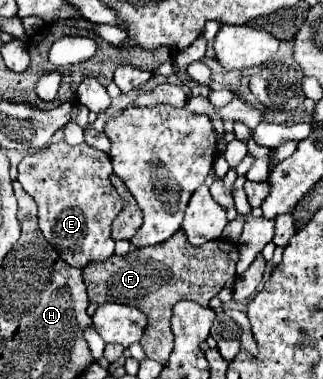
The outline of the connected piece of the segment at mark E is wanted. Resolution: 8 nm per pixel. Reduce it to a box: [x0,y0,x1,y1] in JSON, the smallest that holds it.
[18,142,124,268]

